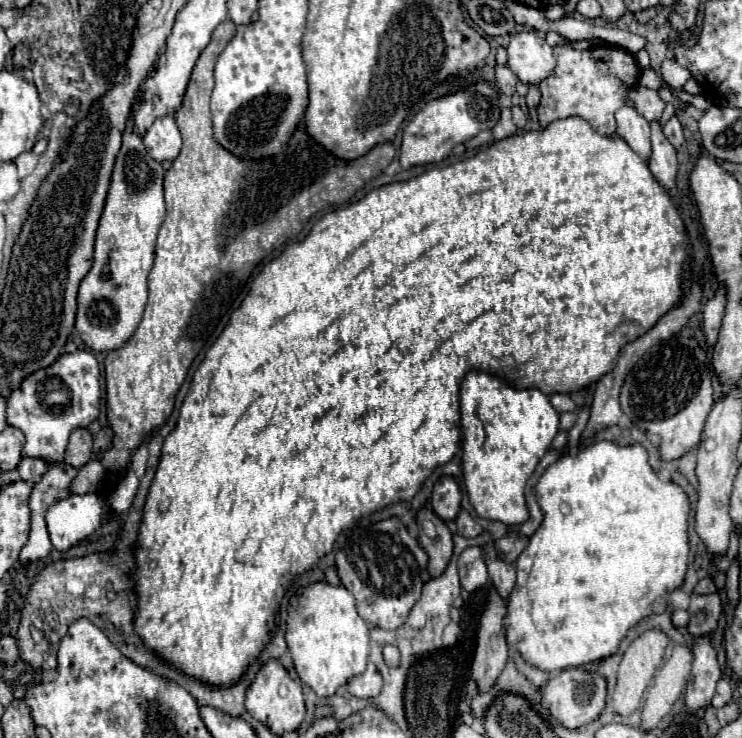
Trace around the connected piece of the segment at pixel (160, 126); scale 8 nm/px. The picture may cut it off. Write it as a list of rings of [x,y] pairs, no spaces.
[[[161,117],[157,119],[151,129],[147,129],[143,137],[143,145],[147,153],[155,161],[173,161],[181,151],[181,135],[175,123],[175,117]]]

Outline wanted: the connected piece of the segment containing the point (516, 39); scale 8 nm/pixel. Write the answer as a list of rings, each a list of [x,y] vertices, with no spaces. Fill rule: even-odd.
[[[523,29],[519,33],[511,35],[511,41],[507,45],[509,53],[509,69],[519,77],[519,81],[527,85],[537,85],[543,81],[555,67],[553,49],[533,29]]]

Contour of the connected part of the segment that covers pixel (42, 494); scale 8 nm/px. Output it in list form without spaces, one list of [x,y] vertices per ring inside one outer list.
[[[79,349],[75,353],[63,353],[51,367],[31,373],[7,401],[7,423],[21,429],[27,439],[23,457],[37,457],[47,463],[47,471],[33,487],[29,497],[31,531],[19,557],[23,567],[37,563],[51,553],[51,541],[45,527],[45,511],[53,503],[71,495],[69,489],[77,469],[65,463],[65,449],[75,429],[87,427],[99,417],[99,395],[99,363],[89,349]]]

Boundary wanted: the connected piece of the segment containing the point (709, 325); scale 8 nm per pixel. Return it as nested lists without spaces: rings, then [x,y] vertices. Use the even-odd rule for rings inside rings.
[[[719,289],[717,295],[707,303],[705,311],[703,311],[703,333],[707,337],[707,345],[715,345],[717,343],[717,333],[721,327],[721,319],[723,319],[723,309],[725,309],[725,291]]]

